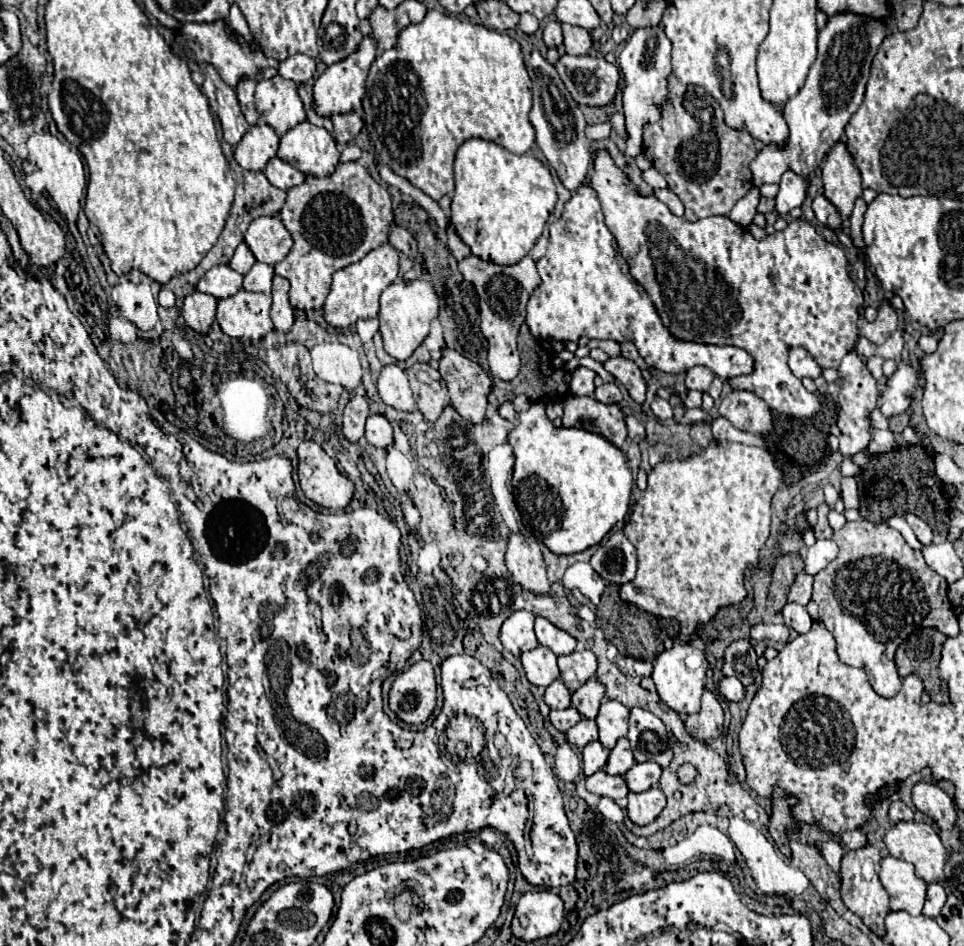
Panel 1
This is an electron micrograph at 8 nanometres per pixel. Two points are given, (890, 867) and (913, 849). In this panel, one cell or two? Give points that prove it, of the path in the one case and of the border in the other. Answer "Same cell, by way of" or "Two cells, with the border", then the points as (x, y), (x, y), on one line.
Two cells, with the border (889, 855), (913, 864), (916, 875), (928, 885)

